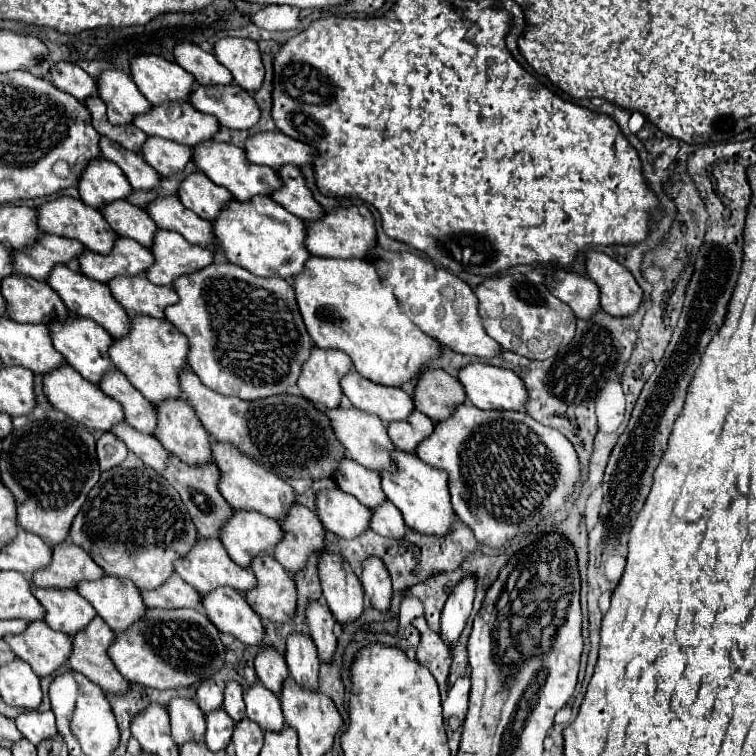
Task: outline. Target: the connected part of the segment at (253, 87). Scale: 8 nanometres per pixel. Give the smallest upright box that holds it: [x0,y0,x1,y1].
[213,39,265,93]

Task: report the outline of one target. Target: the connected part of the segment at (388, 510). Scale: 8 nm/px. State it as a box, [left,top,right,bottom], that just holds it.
[371,501,407,539]

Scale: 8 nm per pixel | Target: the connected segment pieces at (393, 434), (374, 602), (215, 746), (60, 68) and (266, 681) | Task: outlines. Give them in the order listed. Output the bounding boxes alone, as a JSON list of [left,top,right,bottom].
[[387,411,435,453],[361,557,393,613],[205,709,235,751],[51,63,97,101],[255,649,289,695]]

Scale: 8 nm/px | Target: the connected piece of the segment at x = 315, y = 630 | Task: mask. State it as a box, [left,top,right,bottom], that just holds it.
[307,601,337,665]

